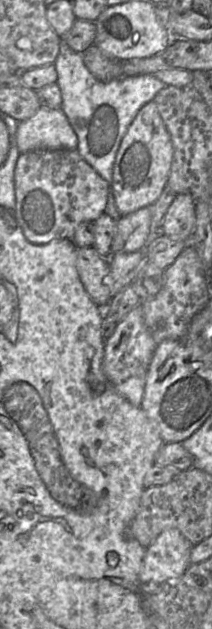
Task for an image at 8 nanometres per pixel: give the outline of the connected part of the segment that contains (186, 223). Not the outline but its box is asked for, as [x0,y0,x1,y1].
[161,194,195,240]

